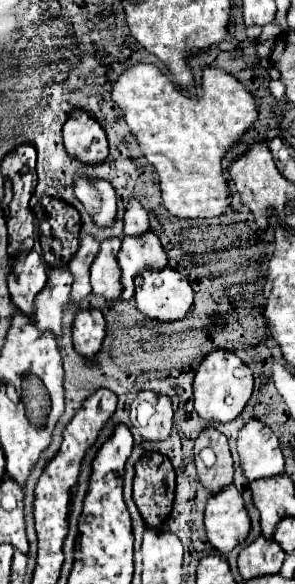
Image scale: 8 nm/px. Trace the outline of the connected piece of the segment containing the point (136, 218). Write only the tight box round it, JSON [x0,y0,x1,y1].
[124,199,150,237]

